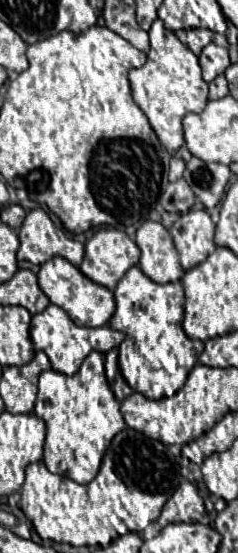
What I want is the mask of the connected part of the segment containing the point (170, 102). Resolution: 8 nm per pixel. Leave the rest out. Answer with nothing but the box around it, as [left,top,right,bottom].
[129,20,209,154]

